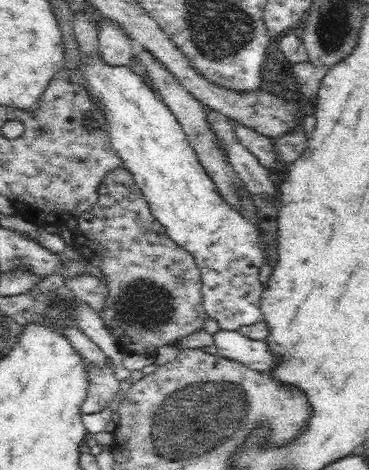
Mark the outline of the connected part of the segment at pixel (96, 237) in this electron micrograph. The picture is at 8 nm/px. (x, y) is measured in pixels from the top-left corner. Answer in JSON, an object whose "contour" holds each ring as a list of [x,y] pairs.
{"contour":[[[124,167],[117,168],[116,170],[111,170],[101,184],[99,184],[99,198],[97,198],[97,204],[93,208],[86,211],[83,215],[75,218],[77,221],[76,227],[73,229],[72,234],[72,244],[71,246],[80,252],[80,258],[84,261],[91,263],[93,266],[99,267],[104,274],[101,281],[105,281],[105,285],[109,287],[109,294],[107,294],[107,300],[105,300],[105,308],[99,312],[101,319],[103,319],[103,324],[107,327],[107,330],[115,341],[117,341],[117,346],[123,354],[142,354],[146,356],[154,355],[159,346],[175,345],[177,340],[187,336],[188,334],[203,330],[203,324],[209,319],[209,315],[203,306],[203,295],[201,294],[201,271],[193,259],[193,255],[183,249],[179,245],[175,245],[171,237],[167,235],[167,229],[157,221],[152,216],[149,203],[147,199],[143,196],[143,191],[139,188],[139,185],[135,182],[133,175]]]}

